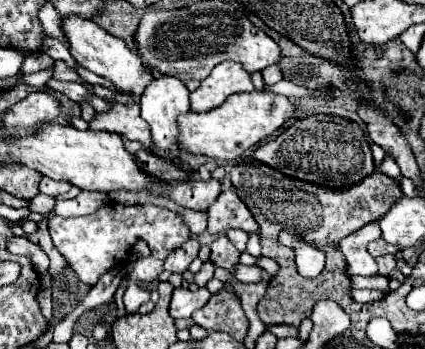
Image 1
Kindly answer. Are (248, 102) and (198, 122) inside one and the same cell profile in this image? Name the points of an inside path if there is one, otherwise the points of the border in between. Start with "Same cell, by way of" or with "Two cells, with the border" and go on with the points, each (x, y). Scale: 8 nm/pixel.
Same cell, by way of (229, 130)

